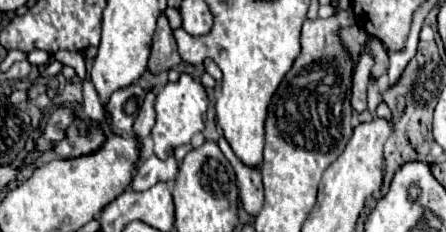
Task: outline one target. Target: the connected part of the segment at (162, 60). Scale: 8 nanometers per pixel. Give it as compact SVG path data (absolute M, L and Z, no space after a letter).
M160 16L156 34L154 34L154 42L152 42L150 60L148 60L148 72L158 74L162 70L176 68L180 62L182 62L182 58L178 54L178 46L176 46L176 38L172 34L172 28L168 26L166 16Z

